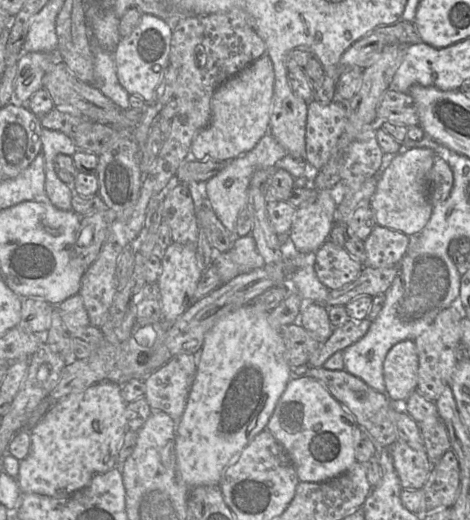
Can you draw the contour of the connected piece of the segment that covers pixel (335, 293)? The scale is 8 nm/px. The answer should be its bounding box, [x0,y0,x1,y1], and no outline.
[326,265,399,308]

